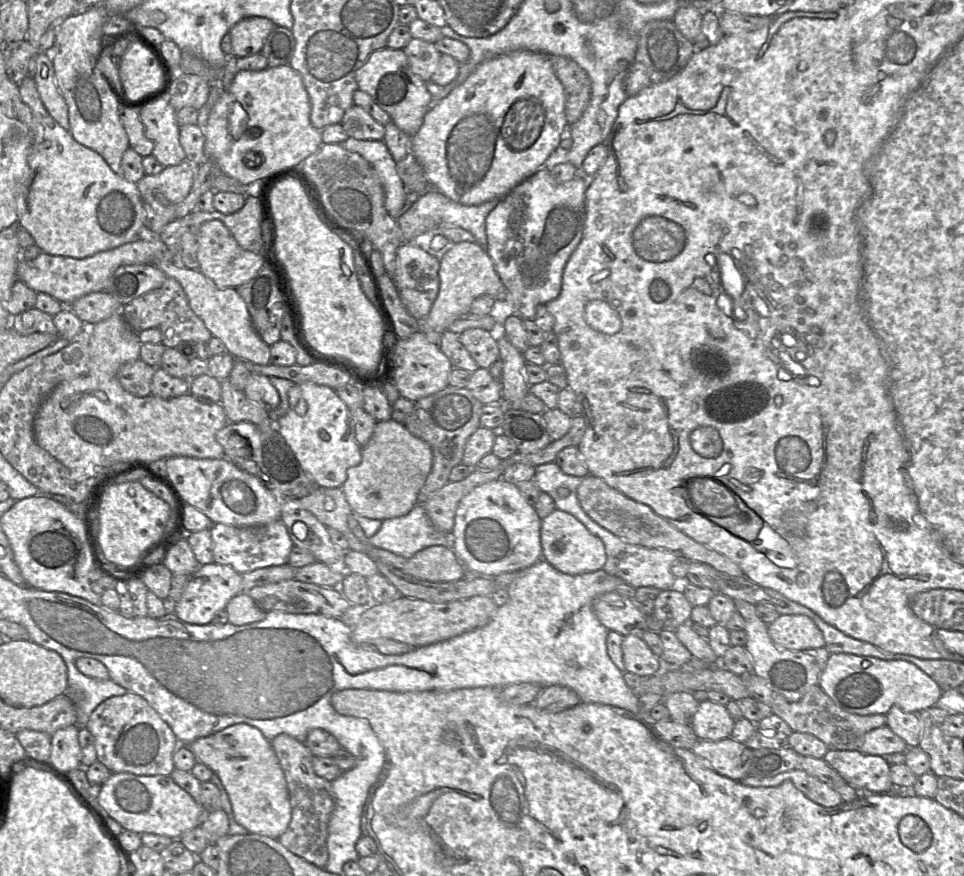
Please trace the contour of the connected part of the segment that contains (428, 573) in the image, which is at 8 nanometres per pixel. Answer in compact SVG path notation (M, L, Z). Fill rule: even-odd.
M431 546L408 559L403 573L429 582L454 582L466 577L466 569L450 546Z

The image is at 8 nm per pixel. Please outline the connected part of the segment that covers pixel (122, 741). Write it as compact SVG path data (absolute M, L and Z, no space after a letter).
M133 692L102 701L91 713L86 729L94 737L98 761L112 773L170 776L175 769L173 755L179 741L148 702Z

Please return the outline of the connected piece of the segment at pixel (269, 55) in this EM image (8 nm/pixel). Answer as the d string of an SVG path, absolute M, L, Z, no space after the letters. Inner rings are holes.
M275 26L265 40L261 53L267 58L269 67L289 65L295 51L295 38L291 30Z

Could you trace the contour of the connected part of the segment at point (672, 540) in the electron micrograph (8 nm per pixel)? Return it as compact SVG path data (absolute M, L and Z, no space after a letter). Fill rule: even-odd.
M592 475L583 478L577 497L584 512L597 524L626 543L646 548L669 549L690 561L711 565L725 575L741 577L742 569L726 556L706 548L658 516L649 506L637 502L610 487L603 479Z

